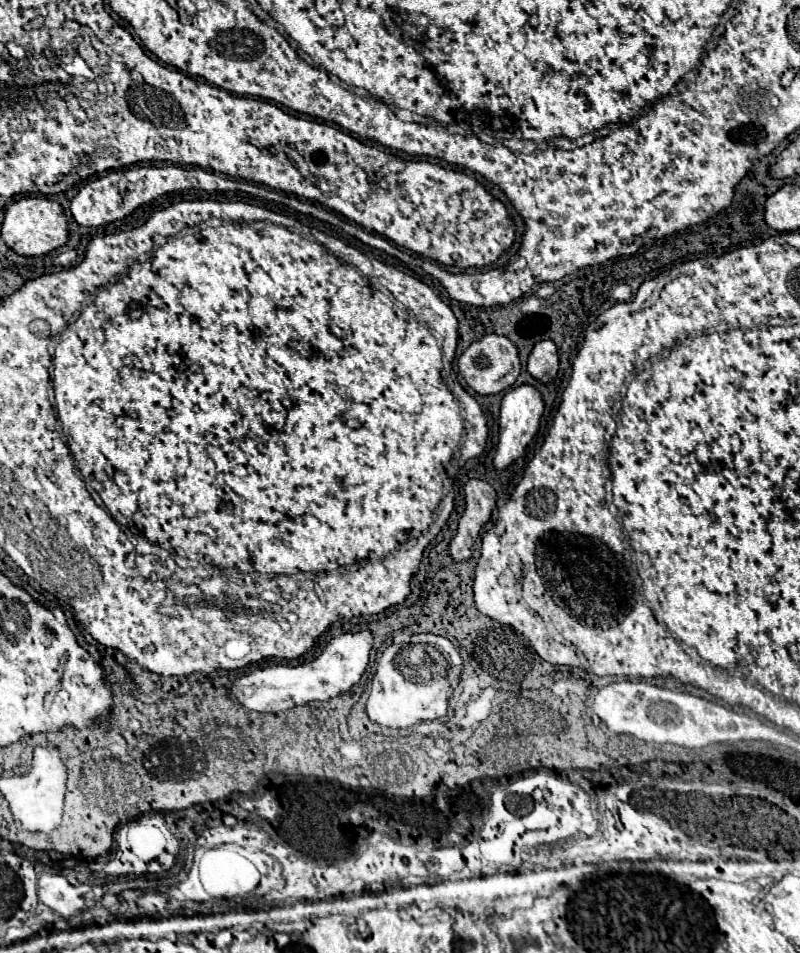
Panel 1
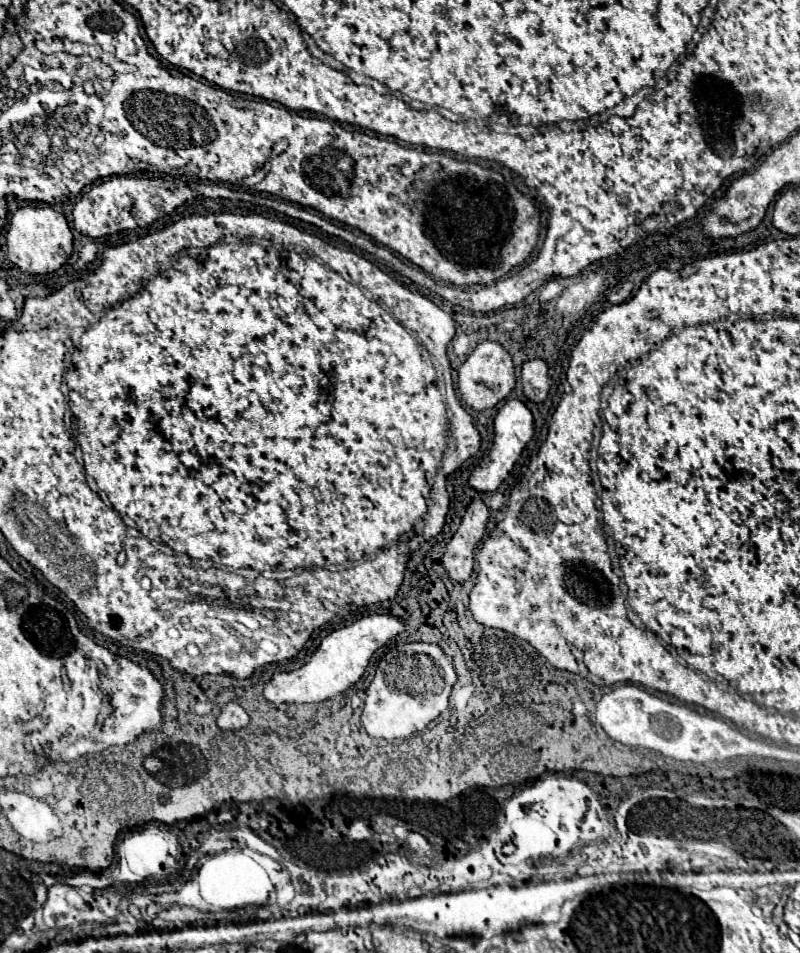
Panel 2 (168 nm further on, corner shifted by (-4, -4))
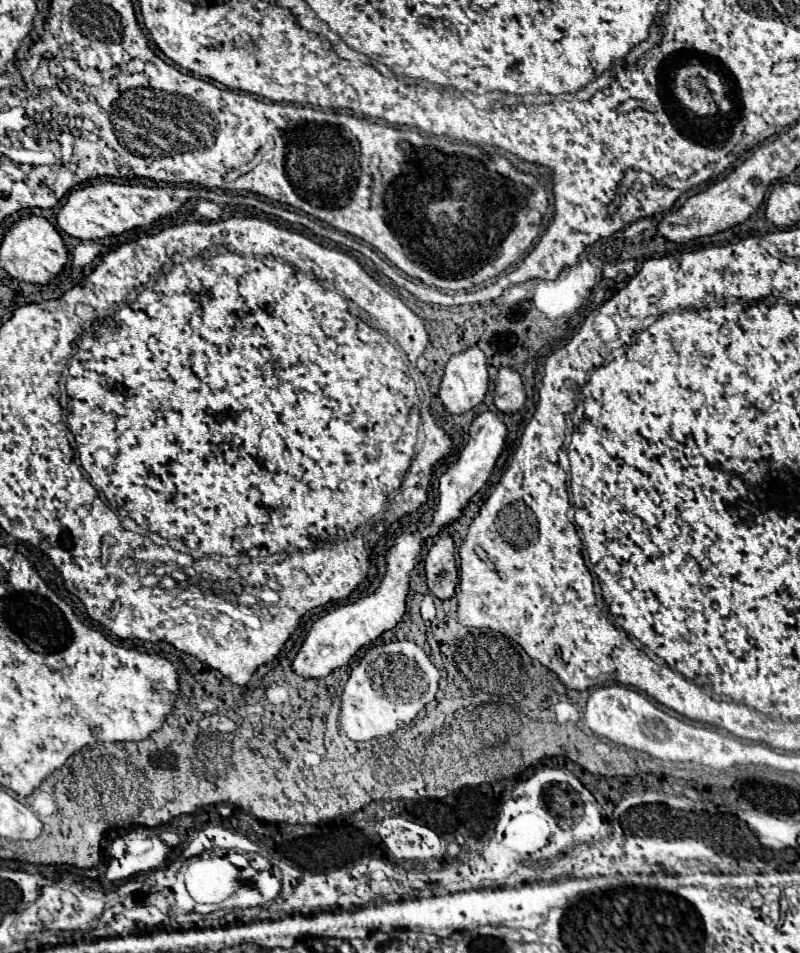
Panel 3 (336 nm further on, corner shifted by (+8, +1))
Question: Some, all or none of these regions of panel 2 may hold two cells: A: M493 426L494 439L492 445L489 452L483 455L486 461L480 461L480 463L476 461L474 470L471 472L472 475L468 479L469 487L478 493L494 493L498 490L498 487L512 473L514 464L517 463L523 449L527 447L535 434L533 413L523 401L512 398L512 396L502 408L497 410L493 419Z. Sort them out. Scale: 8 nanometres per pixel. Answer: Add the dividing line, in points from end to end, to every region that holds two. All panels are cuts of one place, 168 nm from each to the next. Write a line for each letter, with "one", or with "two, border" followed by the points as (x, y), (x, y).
A: one

